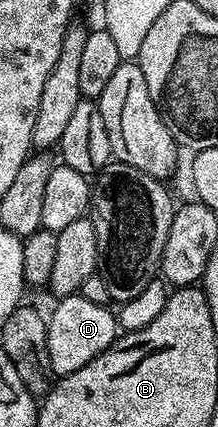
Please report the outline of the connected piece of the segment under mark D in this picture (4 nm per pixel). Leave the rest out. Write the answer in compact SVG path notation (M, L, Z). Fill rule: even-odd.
M82 295L61 297L54 302L55 310L47 317L47 346L51 372L56 378L68 377L73 371L81 371L87 363L97 359L117 339L117 317L108 306L89 303Z

